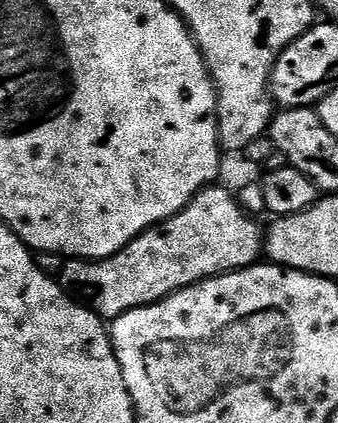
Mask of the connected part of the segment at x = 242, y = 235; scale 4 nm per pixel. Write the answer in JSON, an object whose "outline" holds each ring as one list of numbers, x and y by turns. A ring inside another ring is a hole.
{"outline":[[210,185,205,187,179,213,175,213,167,221,156,223,153,227,148,227,142,235,136,235,122,251,115,253,111,257,107,257,106,259,66,258,59,276,61,288,65,291,66,295,76,299,78,303,88,307,90,311,95,312,95,314,101,316,102,319,112,321,131,309,139,309,140,307,157,303,160,299,166,299,167,296,173,295,177,291,182,291,184,287,202,283,205,279,212,279,214,275,228,275,230,271,241,271,245,267,254,266,263,255,263,227,260,227,260,225,256,223,258,220,254,218,252,214,249,214,249,212,241,207,241,202,233,191,229,192,227,188,221,186,222,185]]}

